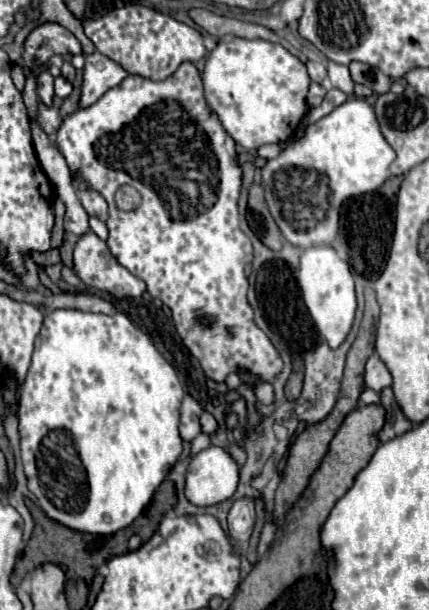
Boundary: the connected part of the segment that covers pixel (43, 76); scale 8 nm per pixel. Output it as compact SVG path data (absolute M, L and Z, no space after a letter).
M42 71L36 79L38 83L38 97L50 105L52 103L52 97L54 97L54 77L50 75L50 71Z

